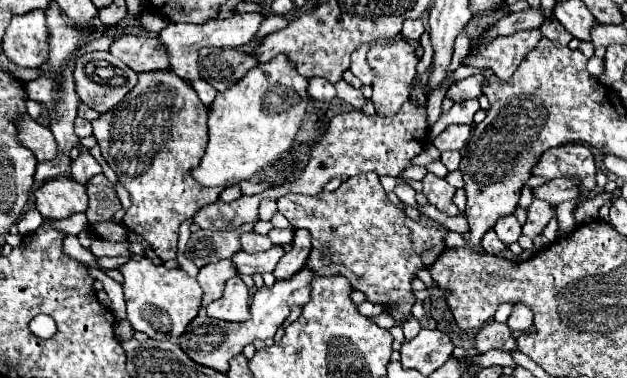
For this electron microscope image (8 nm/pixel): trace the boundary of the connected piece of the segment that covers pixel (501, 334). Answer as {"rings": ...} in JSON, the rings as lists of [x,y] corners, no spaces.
{"rings":[[[489,321],[483,329],[477,331],[475,349],[479,353],[485,353],[485,351],[491,351],[491,349],[513,351],[517,347],[515,347],[515,339],[511,337],[511,329],[507,325],[497,323],[497,321]]]}

